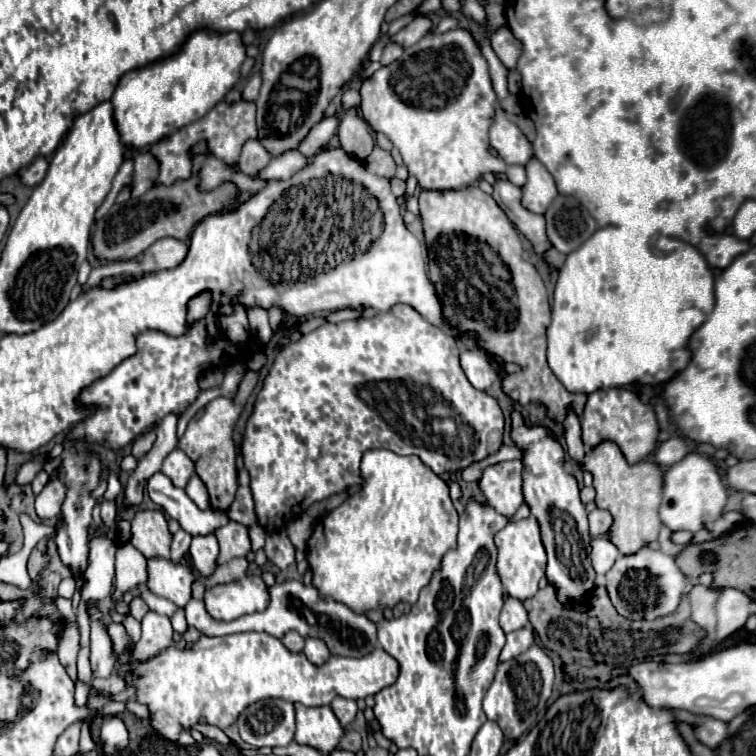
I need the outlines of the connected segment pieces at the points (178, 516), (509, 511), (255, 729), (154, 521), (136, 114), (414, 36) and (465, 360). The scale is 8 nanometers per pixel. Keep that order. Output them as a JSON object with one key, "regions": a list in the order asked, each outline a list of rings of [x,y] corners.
{"regions":[[[[154,473],[148,479],[148,495],[150,499],[164,507],[164,511],[176,519],[180,523],[180,527],[194,535],[210,535],[214,533],[218,527],[226,525],[230,519],[226,517],[224,511],[216,511],[216,509],[206,509],[200,511],[194,501],[184,493],[184,489],[176,489],[172,485],[172,481],[168,477],[164,477],[164,473]]],[[[518,459],[502,461],[486,467],[478,481],[478,487],[486,503],[508,519],[516,513],[516,509],[524,501],[520,493],[520,481],[522,481],[520,473],[522,473],[522,465]]],[[[284,699],[252,703],[236,725],[250,747],[284,747],[294,739],[294,705]]],[[[138,511],[132,519],[132,541],[146,559],[170,559],[172,533],[162,511]]],[[[192,33],[180,53],[124,73],[110,97],[120,141],[132,151],[142,151],[192,121],[202,119],[236,85],[244,59],[246,49],[238,33],[228,33],[228,37]]],[[[418,15],[410,25],[406,25],[404,29],[400,29],[392,37],[392,41],[400,43],[402,47],[408,47],[408,45],[414,45],[416,41],[420,41],[430,29],[432,29],[432,21],[428,17],[424,17],[424,15]]],[[[462,349],[460,351],[460,365],[468,377],[468,381],[476,387],[476,389],[488,389],[496,379],[498,379],[498,373],[500,373],[500,365],[494,363],[490,359],[488,353],[484,351],[468,351],[468,349]]]]}

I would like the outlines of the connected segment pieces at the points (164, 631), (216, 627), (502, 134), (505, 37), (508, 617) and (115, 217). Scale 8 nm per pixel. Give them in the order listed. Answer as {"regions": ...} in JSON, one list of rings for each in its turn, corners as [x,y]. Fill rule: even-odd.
{"regions":[[[[148,611],[142,619],[142,637],[136,643],[136,657],[152,657],[152,653],[160,653],[160,649],[166,649],[172,645],[172,623],[166,615],[158,615],[154,611]]],[[[284,581],[276,583],[270,587],[270,605],[262,613],[252,613],[244,615],[236,621],[224,623],[208,617],[204,603],[198,599],[192,599],[186,607],[186,621],[190,627],[196,627],[200,633],[208,637],[218,637],[218,635],[228,635],[228,633],[244,633],[244,631],[264,631],[270,633],[278,639],[282,639],[288,631],[298,631],[302,637],[316,637],[322,639],[332,655],[340,657],[364,657],[372,653],[378,645],[378,635],[376,635],[376,623],[370,621],[366,615],[356,615],[352,609],[346,605],[336,605],[334,601],[322,601],[316,589],[302,585],[300,581]]],[[[496,107],[496,119],[490,127],[490,145],[506,165],[526,165],[534,153],[526,135],[506,117],[502,107]]],[[[502,27],[500,31],[496,31],[492,35],[492,47],[498,55],[498,59],[504,63],[504,67],[508,69],[516,69],[518,57],[522,55],[522,45],[520,41],[512,35],[512,31],[508,27]]],[[[508,597],[504,601],[504,609],[500,615],[500,627],[504,629],[504,633],[512,633],[526,625],[528,625],[528,613],[526,613],[524,605],[520,601]]],[[[192,173],[188,179],[178,179],[172,185],[154,185],[138,199],[114,203],[110,213],[104,219],[96,221],[92,231],[94,253],[100,259],[134,259],[158,239],[188,239],[192,235],[192,229],[204,217],[220,213],[224,207],[232,205],[238,195],[240,189],[232,181],[226,181],[212,191],[200,191],[198,173]]]]}

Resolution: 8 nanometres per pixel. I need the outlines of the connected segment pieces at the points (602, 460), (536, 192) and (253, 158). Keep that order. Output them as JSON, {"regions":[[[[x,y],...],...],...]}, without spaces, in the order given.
{"regions":[[[[602,443],[586,455],[584,469],[594,475],[596,507],[606,509],[612,515],[608,535],[620,553],[634,555],[644,545],[658,539],[662,527],[658,519],[658,507],[662,501],[662,471],[656,463],[640,461],[636,465],[628,465],[614,443]]],[[[536,159],[526,165],[526,173],[528,181],[522,187],[524,207],[532,213],[546,213],[552,199],[558,195],[556,183],[552,181],[552,175],[544,169],[544,165],[540,165],[540,161]]],[[[248,139],[242,147],[240,159],[238,159],[238,169],[248,175],[256,175],[270,163],[272,155],[260,145],[258,139]]]]}

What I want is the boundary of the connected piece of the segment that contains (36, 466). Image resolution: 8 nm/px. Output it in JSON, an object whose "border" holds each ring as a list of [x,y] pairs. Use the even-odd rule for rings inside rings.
{"border":[[[44,457],[44,459],[40,459],[40,461],[28,461],[28,463],[24,463],[24,465],[22,465],[22,469],[18,471],[16,481],[18,481],[18,483],[22,483],[22,485],[30,483],[30,481],[36,477],[36,473],[38,473],[38,471],[42,471],[42,467],[44,467],[44,463],[46,463],[48,459],[50,459],[50,457]]]}

